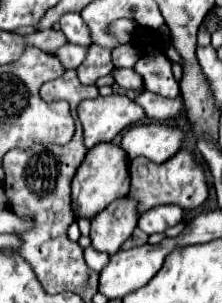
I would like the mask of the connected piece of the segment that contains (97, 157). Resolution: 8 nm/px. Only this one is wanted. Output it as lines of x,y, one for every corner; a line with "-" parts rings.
98,143
92,147
78,167
76,177
72,179
72,209
76,217
92,219
98,211
102,211
114,199
126,197
130,189
130,173
128,173
130,159
124,149
116,143

